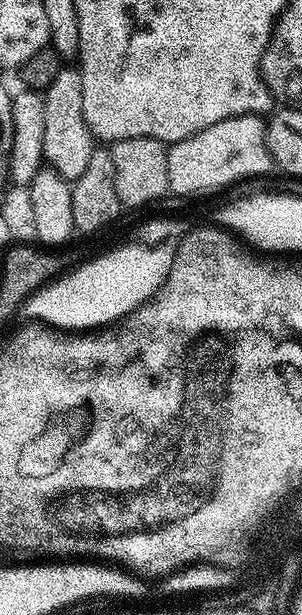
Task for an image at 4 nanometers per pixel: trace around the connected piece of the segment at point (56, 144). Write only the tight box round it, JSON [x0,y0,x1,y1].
[42,67,94,182]

